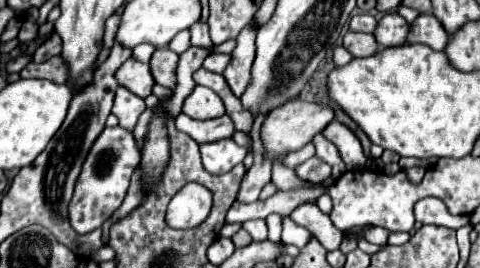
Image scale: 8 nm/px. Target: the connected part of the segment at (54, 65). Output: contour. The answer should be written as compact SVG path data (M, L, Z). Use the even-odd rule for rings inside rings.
M57 55L57 57L51 57L49 61L45 63L29 63L21 73L19 77L21 79L49 79L53 83L67 83L67 65L61 63L63 59Z

